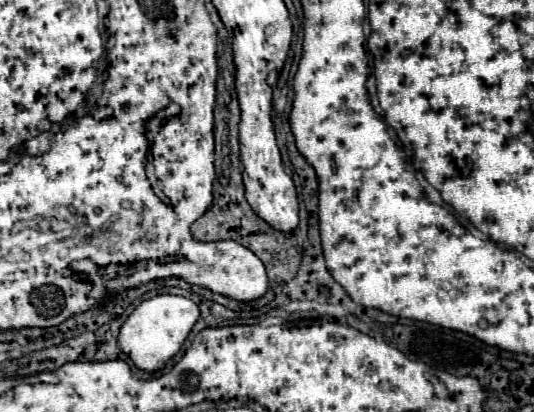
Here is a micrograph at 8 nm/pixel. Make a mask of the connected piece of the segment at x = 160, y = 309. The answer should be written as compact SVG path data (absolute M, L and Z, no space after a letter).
M156 295L142 301L120 329L118 345L142 371L160 371L182 347L194 323L200 317L200 309L194 301L180 295Z

